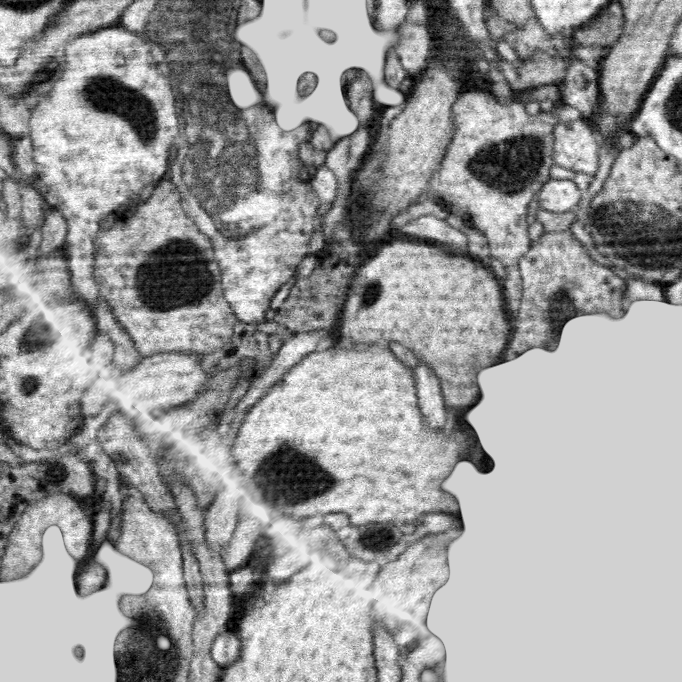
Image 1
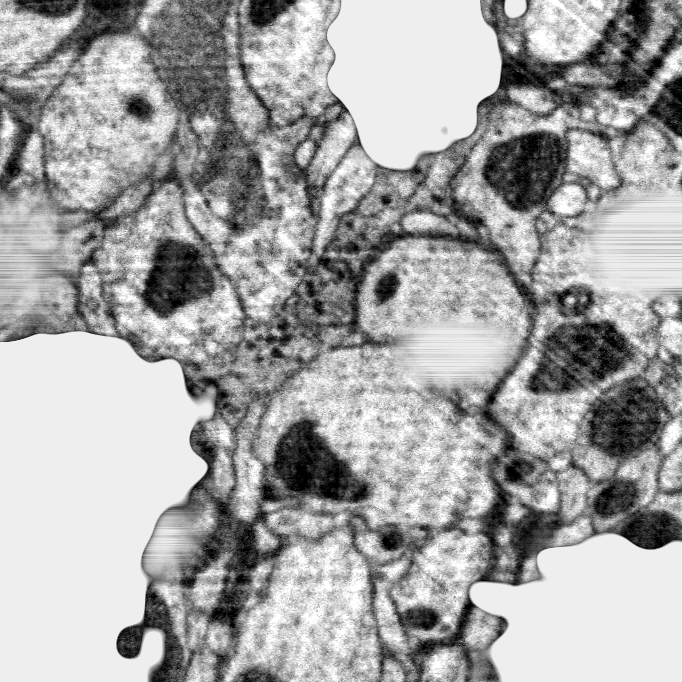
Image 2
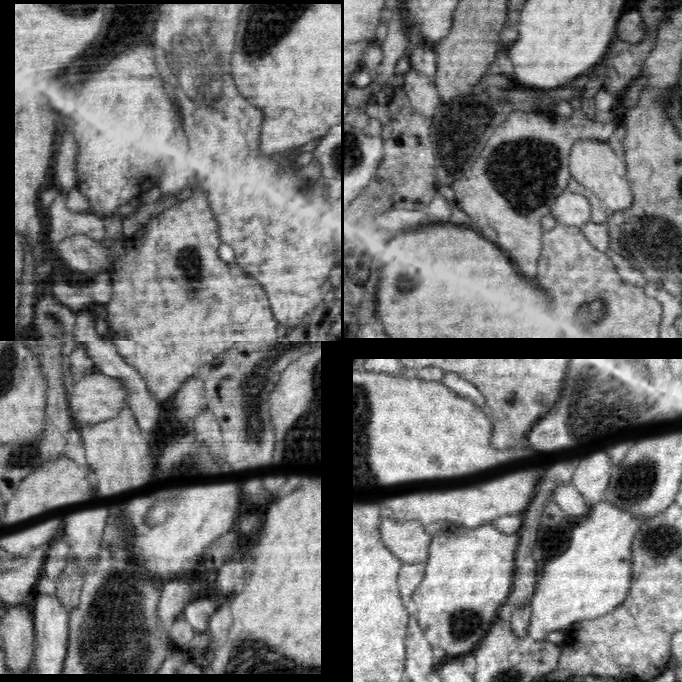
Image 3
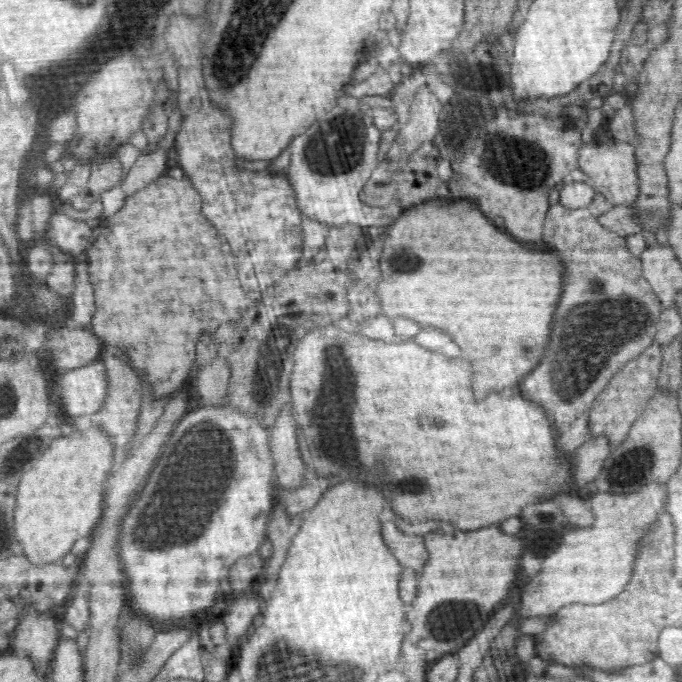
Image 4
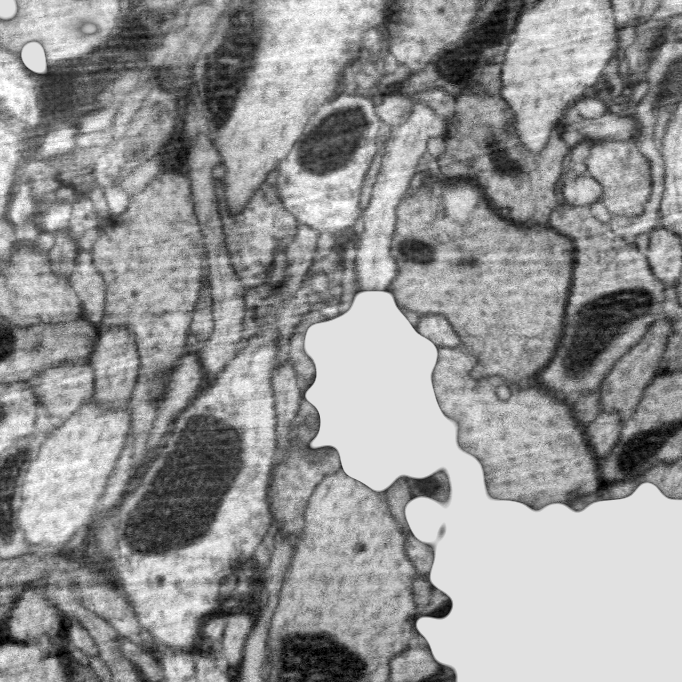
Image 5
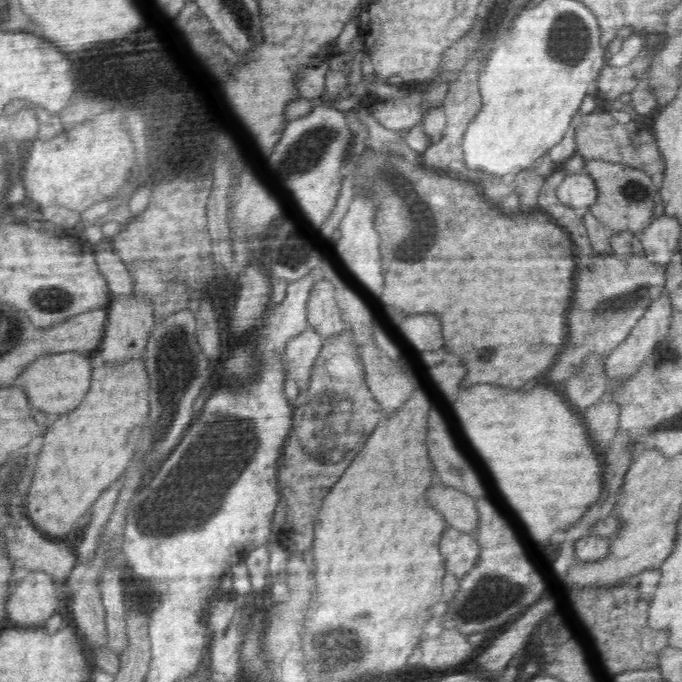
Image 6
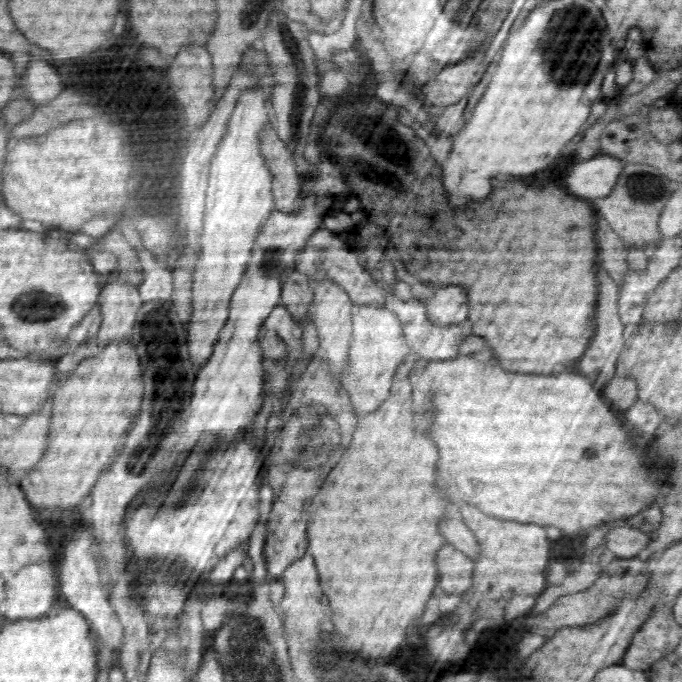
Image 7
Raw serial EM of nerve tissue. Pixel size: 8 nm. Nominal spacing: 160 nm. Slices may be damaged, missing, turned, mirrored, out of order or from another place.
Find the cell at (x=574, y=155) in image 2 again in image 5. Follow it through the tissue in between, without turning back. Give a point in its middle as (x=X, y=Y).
(x=626, y=175)

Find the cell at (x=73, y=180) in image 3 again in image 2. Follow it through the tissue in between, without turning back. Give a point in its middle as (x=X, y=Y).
(x=31, y=158)

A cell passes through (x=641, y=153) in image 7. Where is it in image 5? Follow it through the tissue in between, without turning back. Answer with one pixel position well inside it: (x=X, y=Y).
(x=612, y=127)

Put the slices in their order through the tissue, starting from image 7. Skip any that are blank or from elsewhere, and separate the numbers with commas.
7, 6, 5, 4, 3, 2, 1

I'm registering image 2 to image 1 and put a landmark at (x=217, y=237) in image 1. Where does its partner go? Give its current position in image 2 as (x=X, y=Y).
(x=223, y=242)

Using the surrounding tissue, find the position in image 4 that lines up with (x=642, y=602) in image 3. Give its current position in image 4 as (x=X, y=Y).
(x=626, y=594)

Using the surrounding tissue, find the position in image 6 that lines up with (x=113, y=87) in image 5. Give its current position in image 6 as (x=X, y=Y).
(x=140, y=69)

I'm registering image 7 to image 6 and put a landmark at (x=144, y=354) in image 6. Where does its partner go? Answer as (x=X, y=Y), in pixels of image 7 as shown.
(x=130, y=363)

